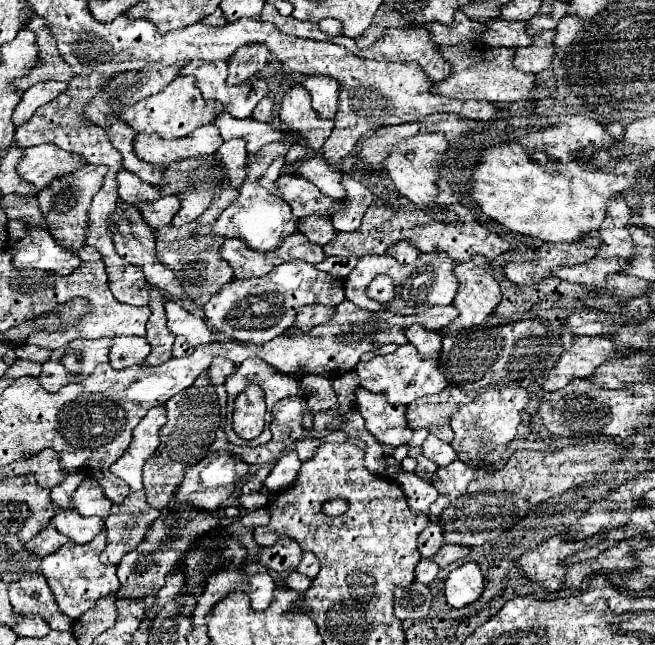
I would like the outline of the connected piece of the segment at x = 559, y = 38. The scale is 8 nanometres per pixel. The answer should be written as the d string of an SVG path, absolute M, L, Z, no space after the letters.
M572 14L564 16L558 26L556 26L556 36L554 36L554 46L558 48L564 48L568 44L572 44L576 40L576 34L582 30L584 22Z

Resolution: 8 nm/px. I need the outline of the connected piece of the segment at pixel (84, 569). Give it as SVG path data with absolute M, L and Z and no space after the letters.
M98 534L88 544L76 544L70 540L64 546L60 546L54 554L44 556L40 560L40 572L44 574L50 590L54 592L60 612L70 616L72 620L80 618L88 608L92 608L98 598L116 594L120 588L116 576L118 566L100 562L100 554L106 550L106 544L108 544L106 534Z

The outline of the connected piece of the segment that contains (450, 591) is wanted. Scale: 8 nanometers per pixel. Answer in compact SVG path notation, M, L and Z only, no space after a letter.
M466 562L456 570L452 570L444 584L446 602L452 608L462 608L474 602L482 594L482 590L484 590L484 576L476 562Z

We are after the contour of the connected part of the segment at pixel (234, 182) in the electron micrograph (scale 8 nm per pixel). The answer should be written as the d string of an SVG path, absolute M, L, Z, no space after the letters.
M240 138L240 140L228 140L220 146L218 150L220 154L220 160L224 164L224 168L228 170L228 176L230 176L230 188L240 188L240 184L244 182L246 178L246 160L248 160L248 154L246 154L246 140Z

